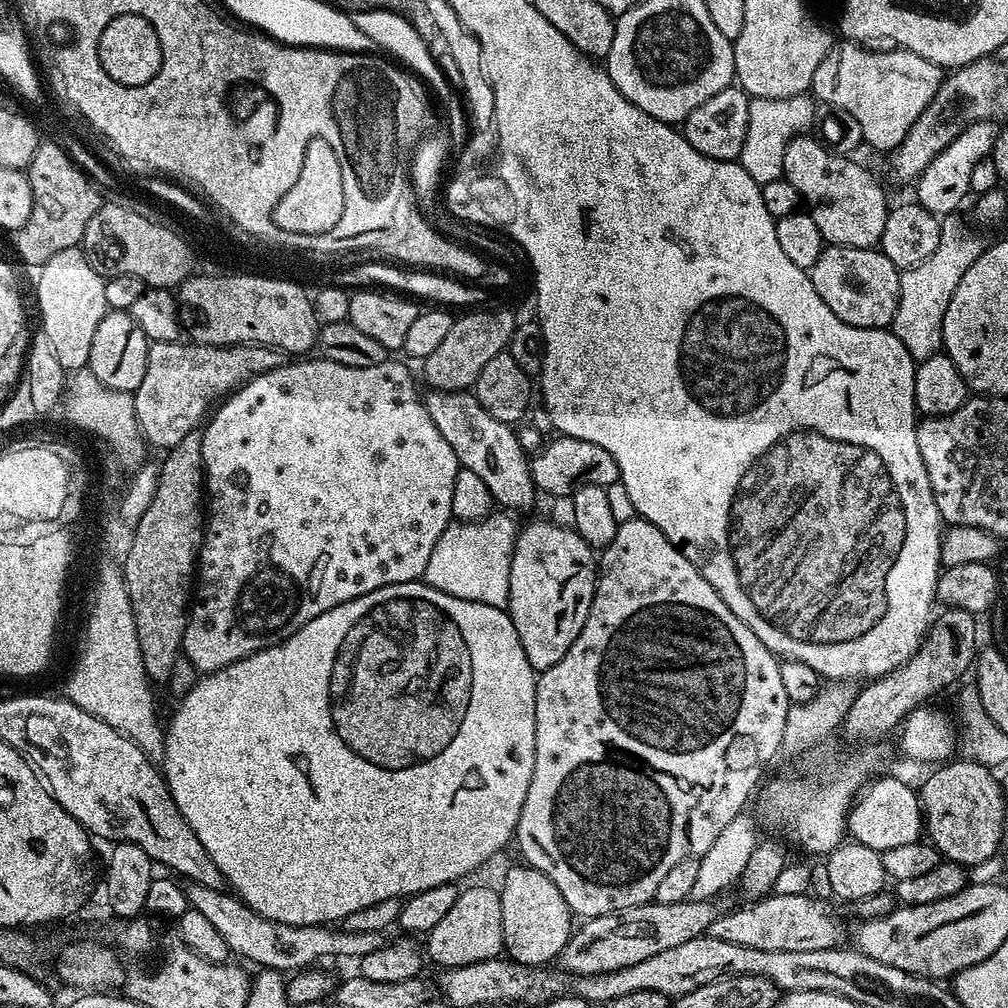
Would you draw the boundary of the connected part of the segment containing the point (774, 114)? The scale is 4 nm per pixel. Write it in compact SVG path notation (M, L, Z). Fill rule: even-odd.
M808 94L795 95L786 99L758 99L753 97L748 103L749 121L746 139L742 144L742 154L738 163L754 179L756 184L776 181L783 177L786 146L793 137L807 131L816 118L815 99Z

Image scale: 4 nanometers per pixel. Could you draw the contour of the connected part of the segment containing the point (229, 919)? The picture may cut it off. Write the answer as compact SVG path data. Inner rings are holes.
M189 883L186 888L188 903L191 908L201 913L222 936L229 953L233 957L241 956L244 960L253 960L260 968L273 968L283 973L303 971L322 958L334 956L353 956L359 958L374 954L386 943L383 932L374 934L354 934L343 928L329 925L289 926L262 918L239 896L227 891L215 892L200 884Z

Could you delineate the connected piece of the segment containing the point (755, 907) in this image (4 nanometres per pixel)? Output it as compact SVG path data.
M782 890L763 896L760 900L745 903L745 908L725 911L709 926L707 935L722 938L722 942L734 942L734 946L754 946L754 950L826 950L841 947L845 943L843 926L822 901L811 900L810 897L808 894L786 894Z

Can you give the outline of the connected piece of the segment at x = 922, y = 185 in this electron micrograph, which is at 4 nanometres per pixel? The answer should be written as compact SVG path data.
M983 120L966 126L962 134L958 134L958 138L954 138L954 142L950 142L950 146L946 146L946 150L942 150L936 156L934 162L926 166L919 180L915 181L915 203L941 218L955 213L959 209L959 204L964 199L969 199L970 173L974 170L974 166L978 166L978 162L991 157L997 131L997 125L991 120Z

